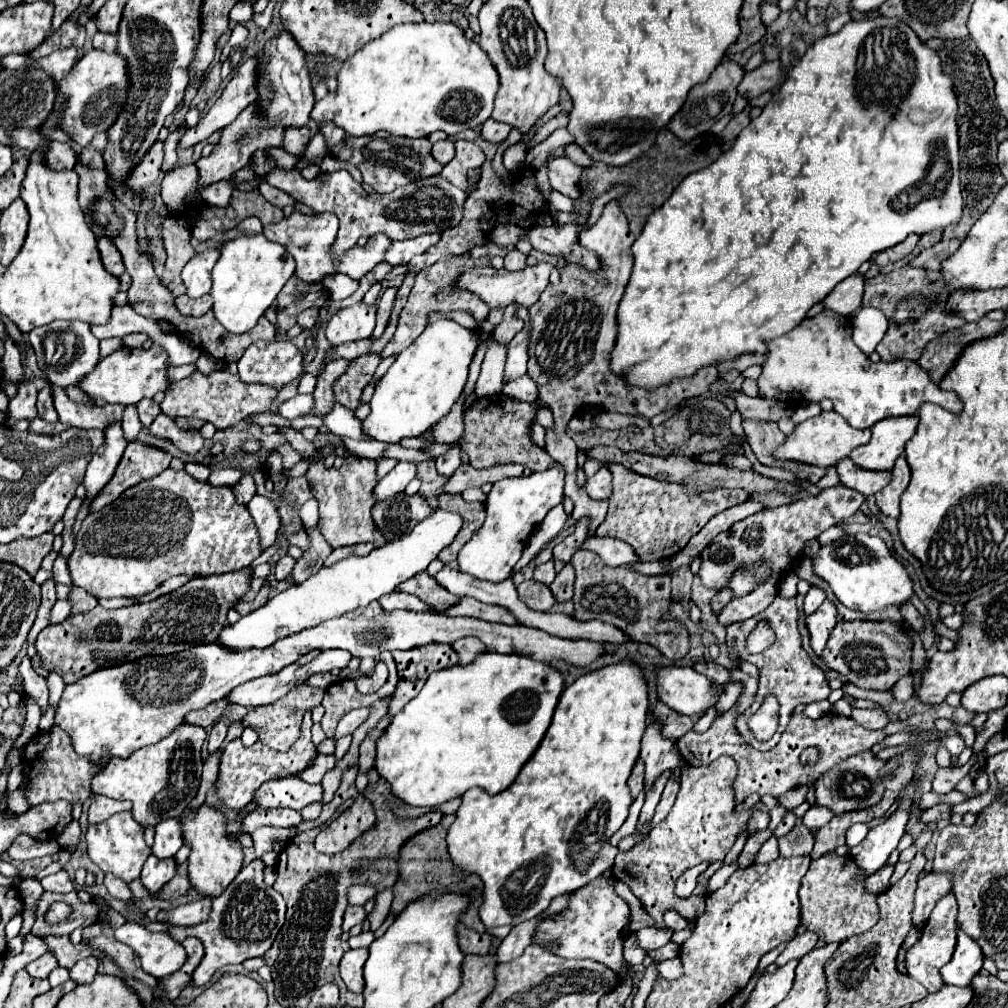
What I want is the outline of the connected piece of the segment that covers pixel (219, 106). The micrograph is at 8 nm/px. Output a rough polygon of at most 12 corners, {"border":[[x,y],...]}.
{"border":[[257,55],[241,63],[217,103],[187,129],[187,149],[223,129],[255,103]]}

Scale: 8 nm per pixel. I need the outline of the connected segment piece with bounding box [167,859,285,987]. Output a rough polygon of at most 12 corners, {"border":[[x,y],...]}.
{"border":[[263,861],[211,897],[205,923],[171,927],[205,957],[191,985],[227,963],[263,957],[285,921],[285,899],[263,883]]}

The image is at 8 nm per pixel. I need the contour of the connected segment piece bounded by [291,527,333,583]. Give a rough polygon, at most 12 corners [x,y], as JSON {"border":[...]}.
{"border":[[305,529],[309,547],[291,575],[303,583],[333,551],[319,529]]}

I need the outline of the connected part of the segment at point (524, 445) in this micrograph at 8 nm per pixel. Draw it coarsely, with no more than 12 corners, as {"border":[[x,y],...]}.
{"border":[[477,399],[457,441],[475,469],[555,461],[531,441],[537,409],[509,399]]}

